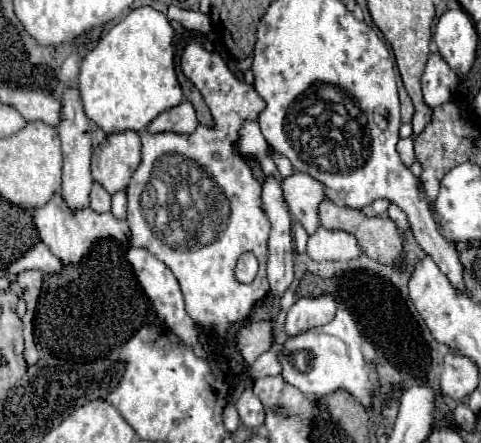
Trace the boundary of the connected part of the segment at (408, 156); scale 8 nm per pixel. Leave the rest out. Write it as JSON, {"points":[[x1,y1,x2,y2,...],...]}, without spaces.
{"points":[[402,138,400,142,398,142,398,154,400,154,400,158,402,158,402,162,406,162,406,166,412,166,412,162,414,162,414,142,412,142,412,138]]}

